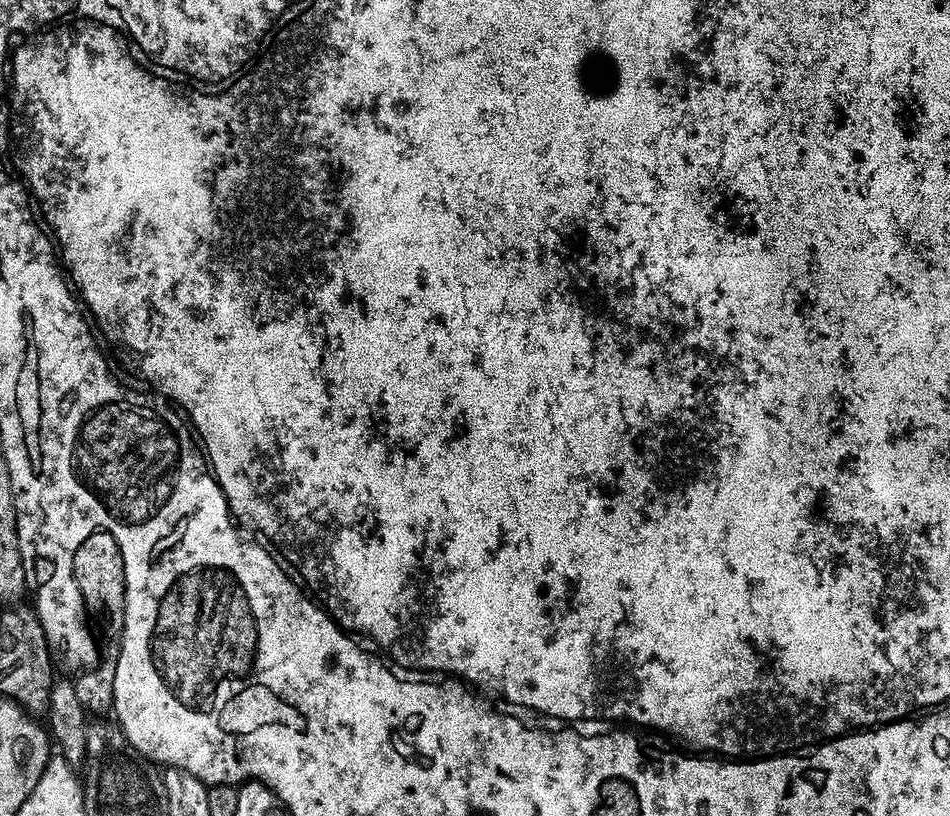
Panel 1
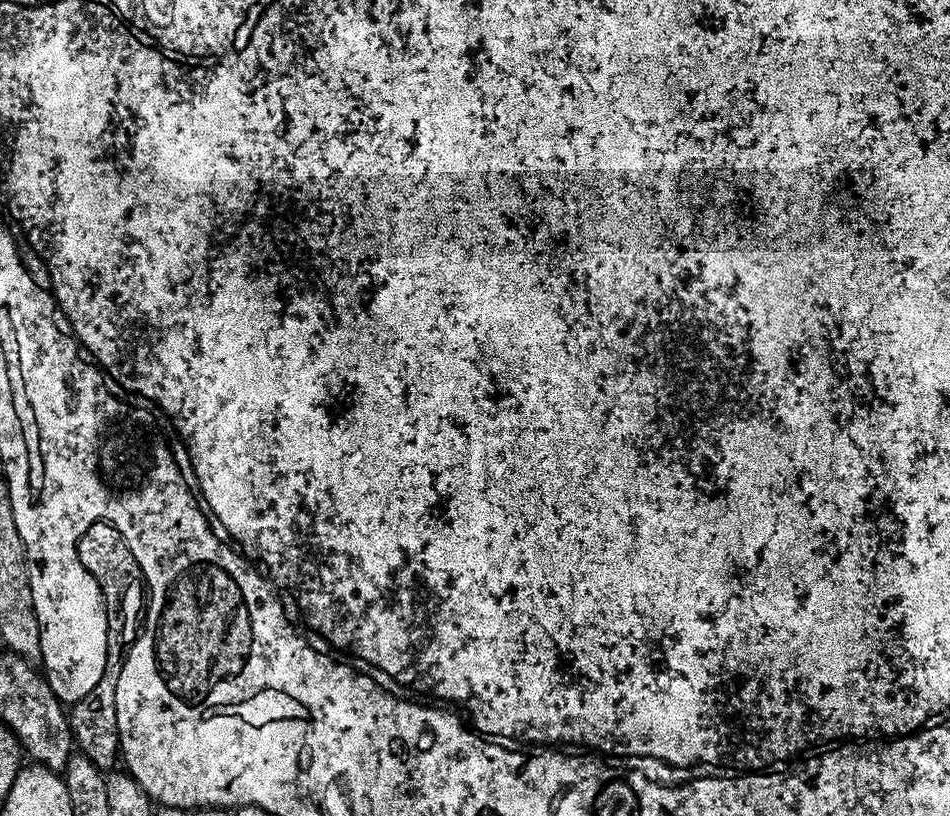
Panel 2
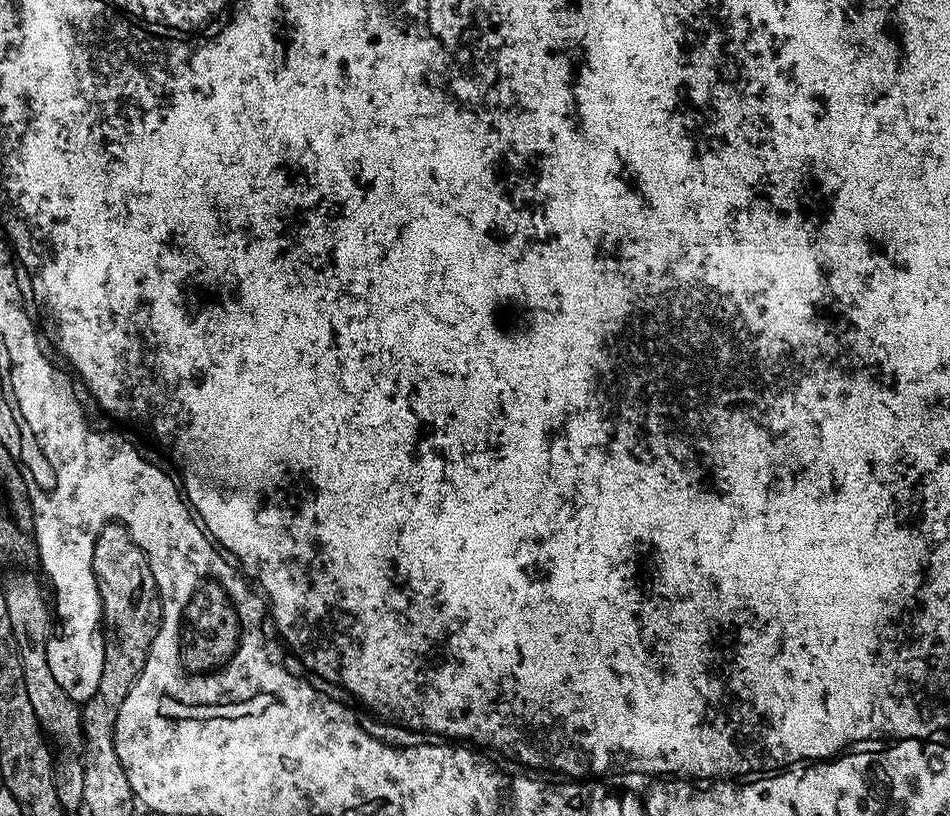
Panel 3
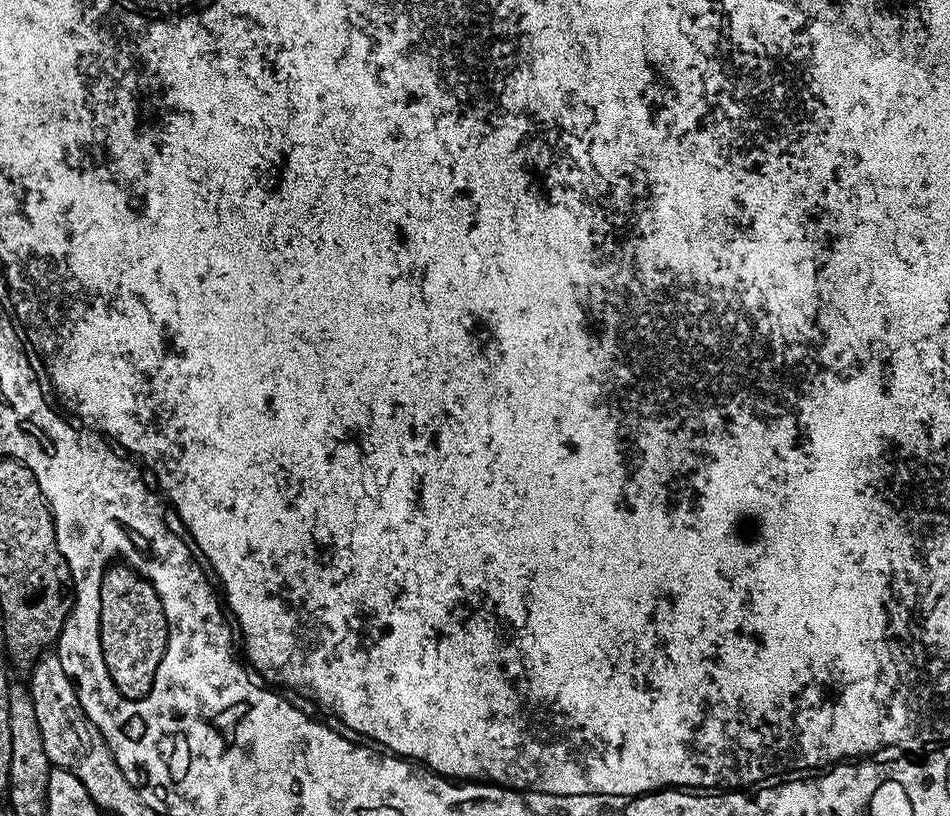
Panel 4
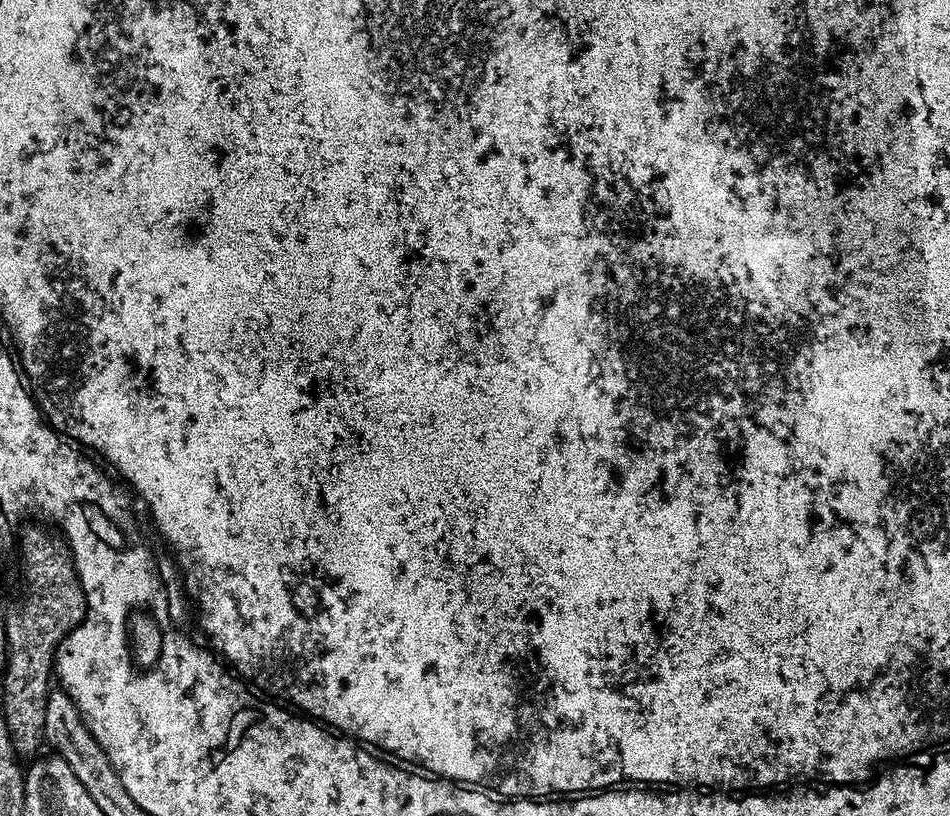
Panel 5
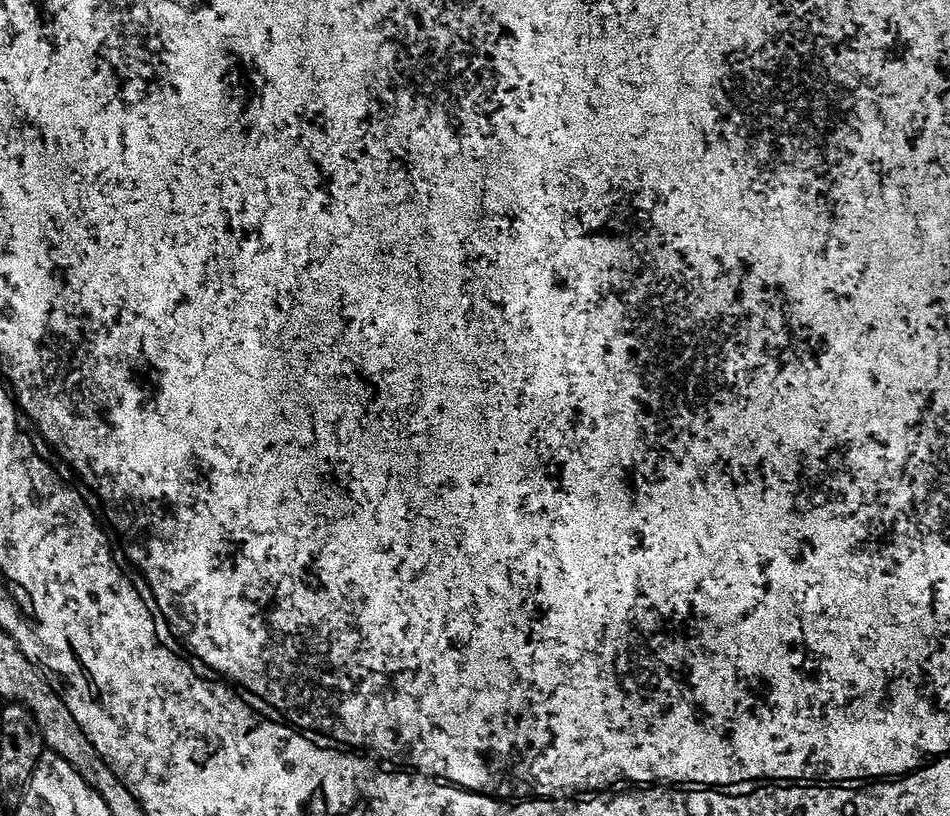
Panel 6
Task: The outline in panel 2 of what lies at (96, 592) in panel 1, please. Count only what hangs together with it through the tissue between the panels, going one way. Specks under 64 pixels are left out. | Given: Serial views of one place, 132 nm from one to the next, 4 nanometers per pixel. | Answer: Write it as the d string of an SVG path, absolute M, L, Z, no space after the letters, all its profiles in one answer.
M96 520L88 527L86 534L82 534L76 549L82 566L86 566L90 574L94 574L102 590L108 619L108 657L106 658L108 669L102 674L98 686L94 686L94 690L86 694L86 698L71 705L67 713L68 722L72 728L75 747L83 756L90 758L94 766L108 770L113 767L111 764L115 760L117 763L120 751L118 710L116 709L118 674L120 667L124 664L124 657L128 654L128 647L135 642L136 633L142 627L142 613L146 608L146 585L142 570L134 554L130 554L130 546L126 546L126 538L115 523Z

